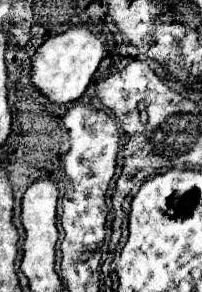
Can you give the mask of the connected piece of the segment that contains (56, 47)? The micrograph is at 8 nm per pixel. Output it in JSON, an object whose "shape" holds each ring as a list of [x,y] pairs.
{"shape":[[[87,25],[71,27],[61,35],[49,37],[35,51],[31,59],[31,83],[41,91],[45,99],[49,99],[55,105],[73,103],[85,93],[103,57],[105,57],[105,45],[99,41],[95,33],[89,31]]]}

